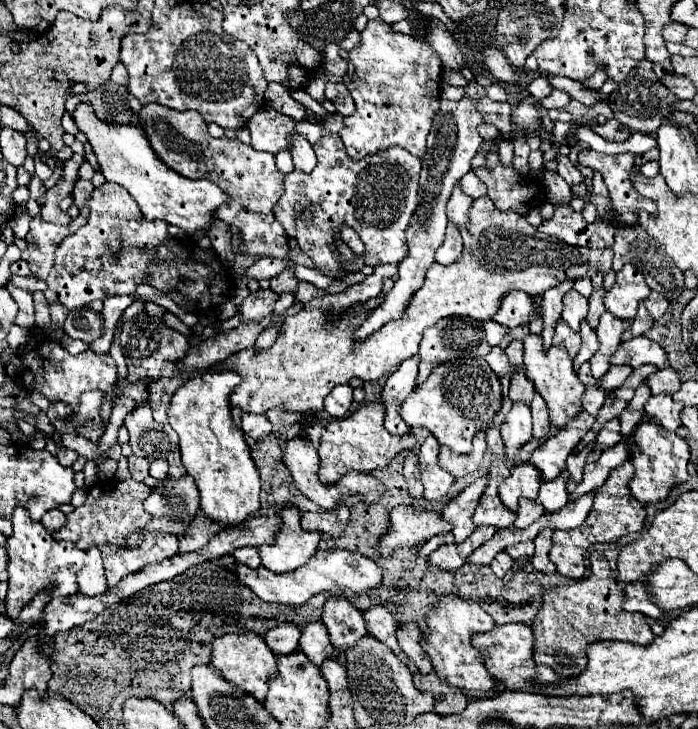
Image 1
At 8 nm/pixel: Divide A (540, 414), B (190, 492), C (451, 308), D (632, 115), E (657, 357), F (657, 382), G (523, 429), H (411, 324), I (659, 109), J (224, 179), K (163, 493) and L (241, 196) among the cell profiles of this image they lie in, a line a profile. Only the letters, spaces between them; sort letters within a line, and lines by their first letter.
A
B K
C H
D I
E
F
G
J L

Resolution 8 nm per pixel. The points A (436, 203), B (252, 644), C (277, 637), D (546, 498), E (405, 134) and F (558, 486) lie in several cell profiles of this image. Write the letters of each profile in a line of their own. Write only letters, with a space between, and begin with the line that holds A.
A
B
C
D F
E

